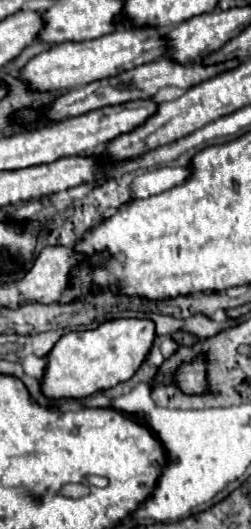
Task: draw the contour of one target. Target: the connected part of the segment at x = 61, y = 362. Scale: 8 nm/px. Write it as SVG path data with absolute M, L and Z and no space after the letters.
M121 318L101 324L97 330L69 332L47 354L41 392L45 398L87 398L129 380L149 354L155 340L155 324L151 320Z

